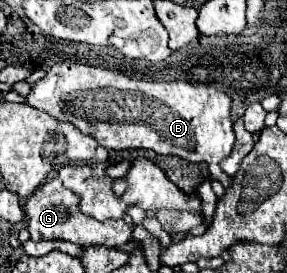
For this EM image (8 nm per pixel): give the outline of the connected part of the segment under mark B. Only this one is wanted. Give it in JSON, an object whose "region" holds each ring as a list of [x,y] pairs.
{"region":[[[62,62],[62,64],[54,64],[44,78],[32,84],[32,90],[26,100],[32,108],[48,112],[58,122],[68,122],[76,126],[82,134],[92,136],[100,146],[108,150],[144,148],[164,156],[168,154],[182,156],[188,162],[206,162],[212,180],[218,180],[226,188],[228,184],[232,184],[232,176],[228,176],[220,168],[220,162],[234,148],[230,98],[214,84],[192,84],[184,80],[152,82],[142,78],[128,78],[122,72],[108,70],[108,68],[96,68],[80,62]]]}

